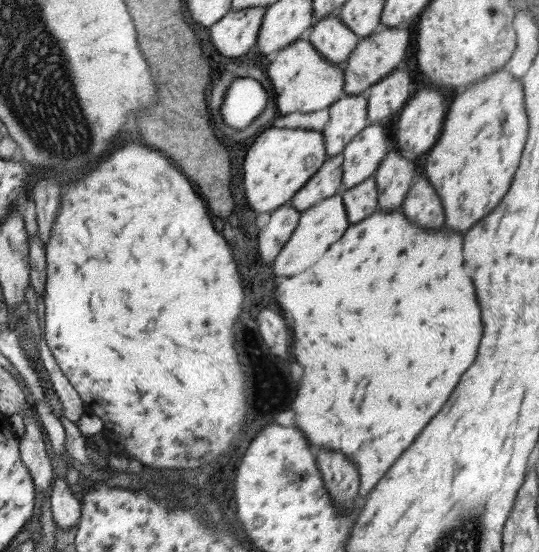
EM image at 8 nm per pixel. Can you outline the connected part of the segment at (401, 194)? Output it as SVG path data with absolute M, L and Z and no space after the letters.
M391 148L373 173L377 208L387 210L400 207L417 175L413 159L406 157L399 149Z

